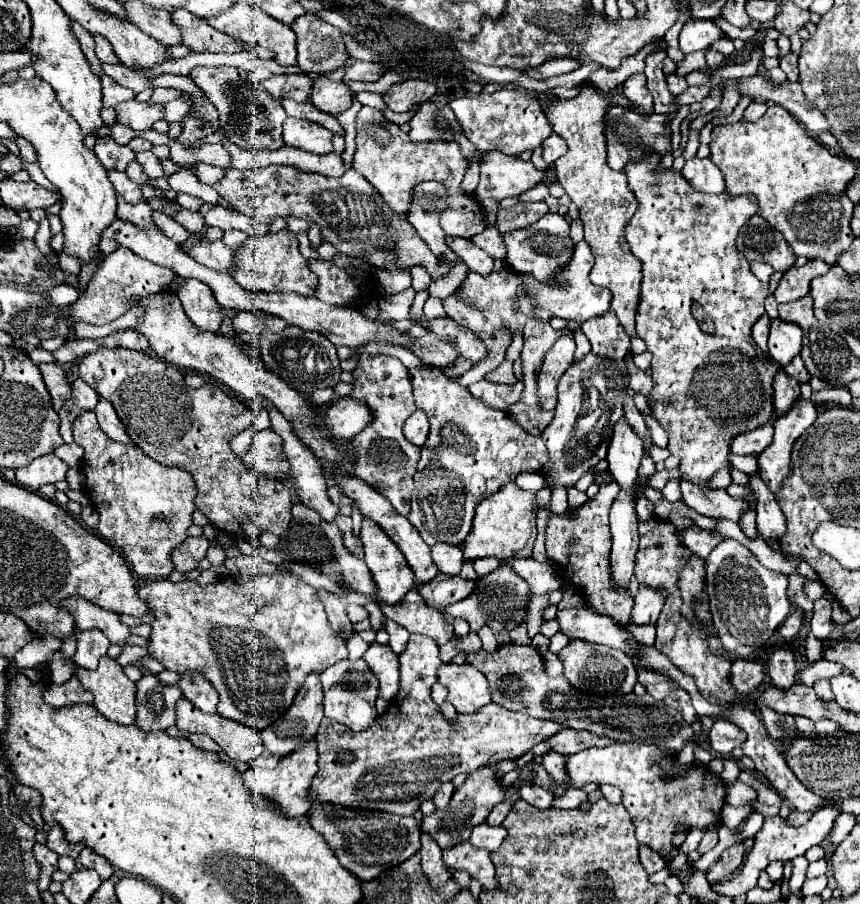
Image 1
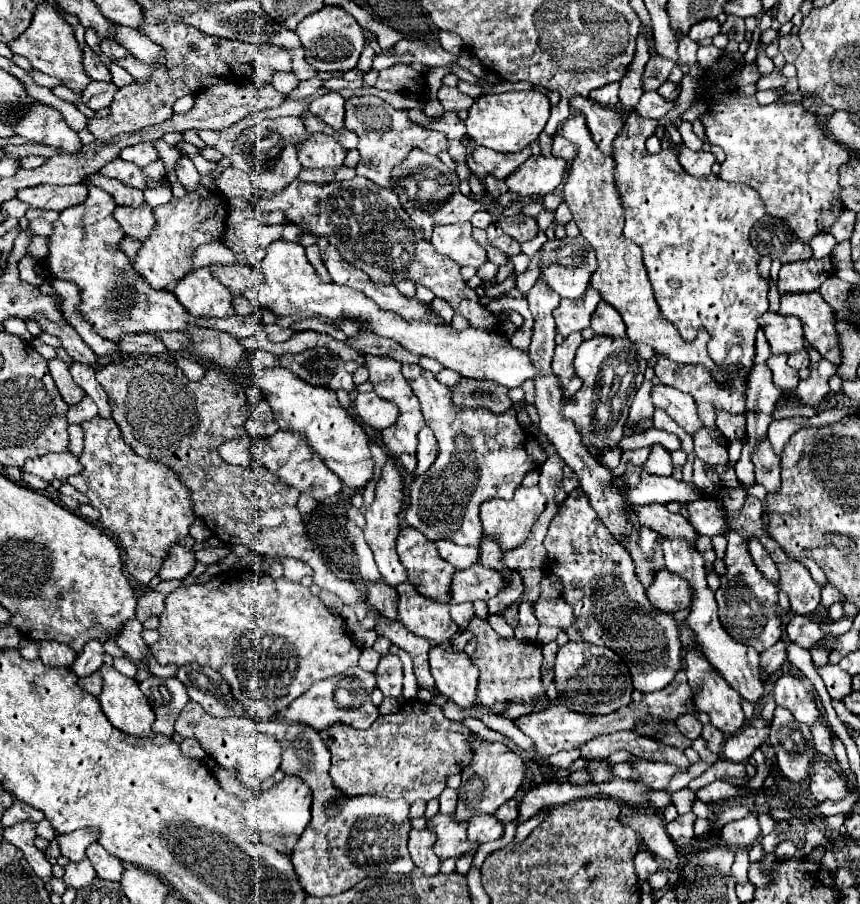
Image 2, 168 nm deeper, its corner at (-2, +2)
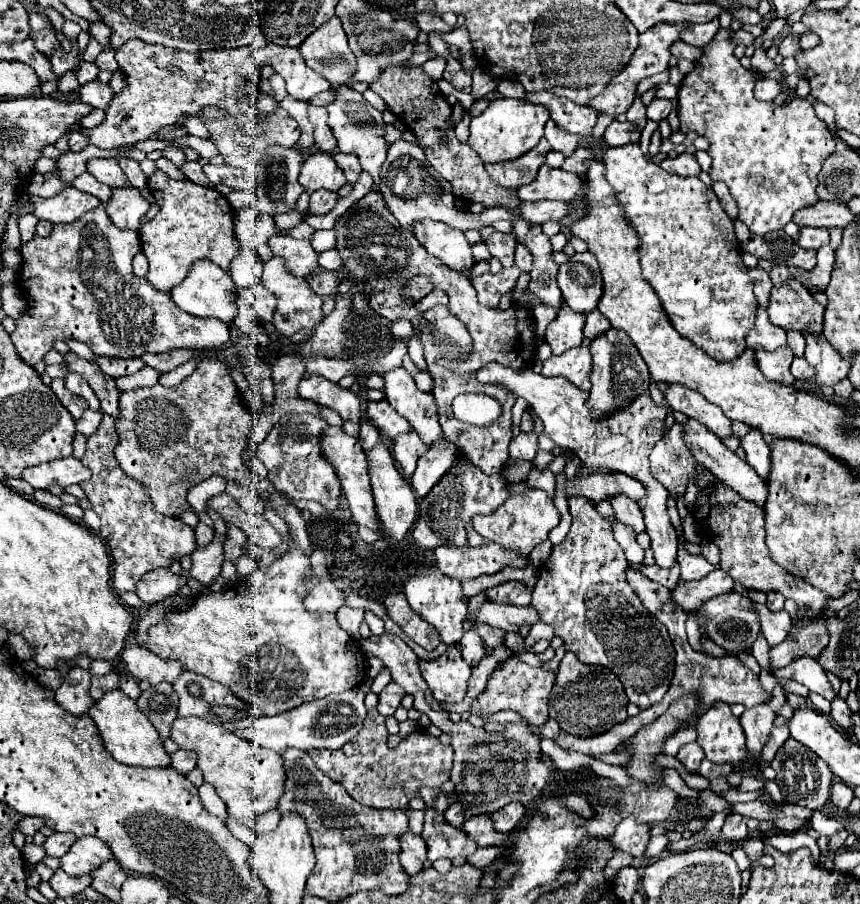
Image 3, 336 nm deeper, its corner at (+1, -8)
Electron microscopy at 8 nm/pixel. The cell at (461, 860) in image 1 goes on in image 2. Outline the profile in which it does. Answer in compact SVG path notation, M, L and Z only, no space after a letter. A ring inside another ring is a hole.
M436 814L428 818L428 828L438 836L434 852L438 858L460 858L472 844L466 838L466 822L458 822L454 816Z

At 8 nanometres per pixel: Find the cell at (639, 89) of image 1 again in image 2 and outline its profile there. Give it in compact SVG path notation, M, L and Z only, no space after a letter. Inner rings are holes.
M630 112L624 132L612 142L616 186L626 218L624 236L644 252L644 264L662 316L680 330L684 340L694 340L698 330L704 328L710 334L710 358L720 368L730 370L732 382L718 386L704 366L684 366L658 356L654 368L666 386L692 394L698 406L704 428L694 434L694 454L708 466L728 464L728 450L712 440L708 430L716 428L716 408L732 414L744 414L746 410L746 376L752 368L758 318L768 310L768 282L758 272L760 254L752 248L748 234L754 222L764 216L764 204L746 184L724 182L718 176L690 176L670 148L654 156L648 154L644 142L656 126L656 120Z

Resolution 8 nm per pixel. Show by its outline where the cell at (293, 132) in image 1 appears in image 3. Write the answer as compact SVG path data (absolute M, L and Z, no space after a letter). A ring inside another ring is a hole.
M313 152L301 166L299 182L305 190L313 192L319 188L337 192L347 180L343 170L337 166L331 154L327 152Z

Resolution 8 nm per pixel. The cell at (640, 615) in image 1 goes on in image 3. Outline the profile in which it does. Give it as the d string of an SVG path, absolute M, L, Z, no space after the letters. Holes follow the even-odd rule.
M713 570L701 580L681 581L671 590L671 602L683 612L699 610L707 600L733 590L733 580L723 570Z

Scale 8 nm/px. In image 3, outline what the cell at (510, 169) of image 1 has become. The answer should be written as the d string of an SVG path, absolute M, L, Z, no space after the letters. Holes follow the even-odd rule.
M543 164L537 172L537 178L531 184L521 186L517 190L517 196L521 200L529 200L529 202L537 202L537 200L569 202L581 190L581 184L583 182L577 174L571 174L571 172L565 172L561 168L551 168L551 166Z

